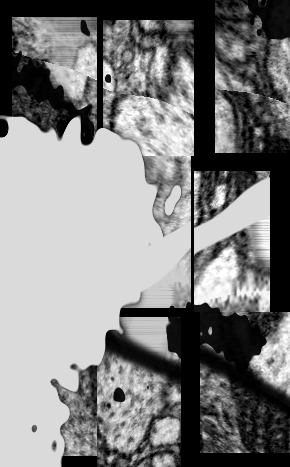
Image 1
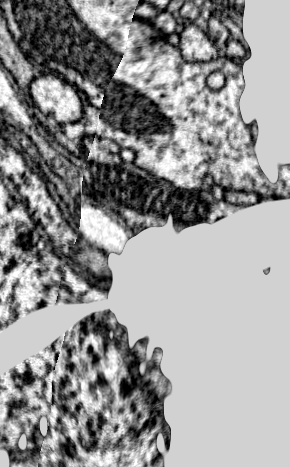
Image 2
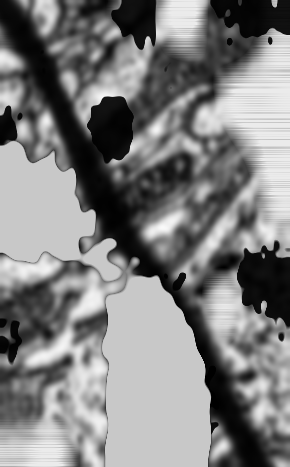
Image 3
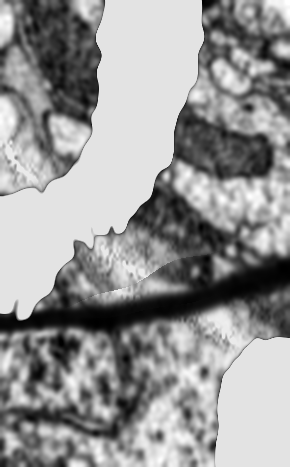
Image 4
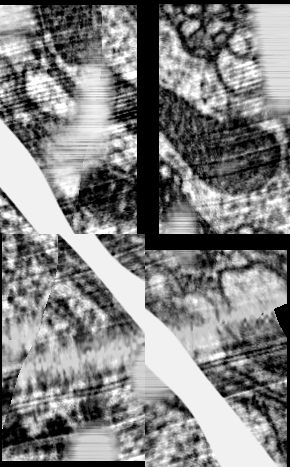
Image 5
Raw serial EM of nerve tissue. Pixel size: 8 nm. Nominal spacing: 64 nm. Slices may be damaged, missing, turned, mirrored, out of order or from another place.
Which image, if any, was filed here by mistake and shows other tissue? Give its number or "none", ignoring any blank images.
1

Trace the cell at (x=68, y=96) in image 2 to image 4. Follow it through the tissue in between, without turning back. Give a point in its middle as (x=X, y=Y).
(x=73, y=138)

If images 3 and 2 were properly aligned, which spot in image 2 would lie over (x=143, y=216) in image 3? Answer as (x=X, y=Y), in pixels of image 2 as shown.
(x=110, y=208)

